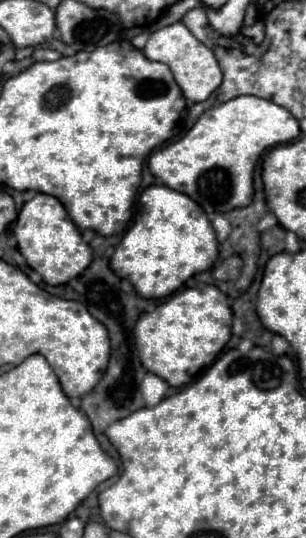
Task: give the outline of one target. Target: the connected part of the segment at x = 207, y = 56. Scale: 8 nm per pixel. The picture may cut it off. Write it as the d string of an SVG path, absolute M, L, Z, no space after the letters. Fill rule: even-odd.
M170 24L166 28L160 28L150 34L146 46L144 46L144 56L154 62L164 62L170 66L176 84L182 88L184 96L190 102L204 102L210 98L210 94L222 84L222 70L214 58L214 52L204 46L200 40L194 38L194 34L182 24Z

